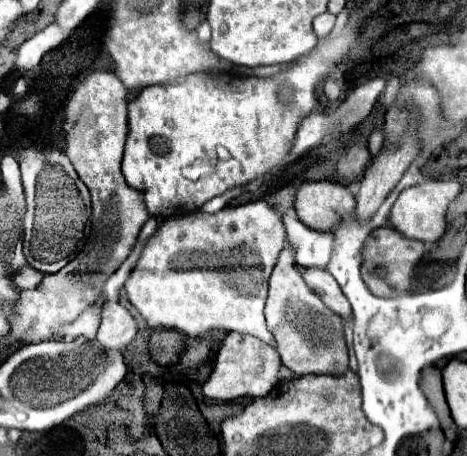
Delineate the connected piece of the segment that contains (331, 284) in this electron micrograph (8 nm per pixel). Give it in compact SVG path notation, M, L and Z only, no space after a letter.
M302 267L300 275L302 275L304 283L324 301L324 305L328 309L332 309L340 317L350 317L350 303L342 295L338 283L334 281L334 277L328 271L318 269L318 267Z

